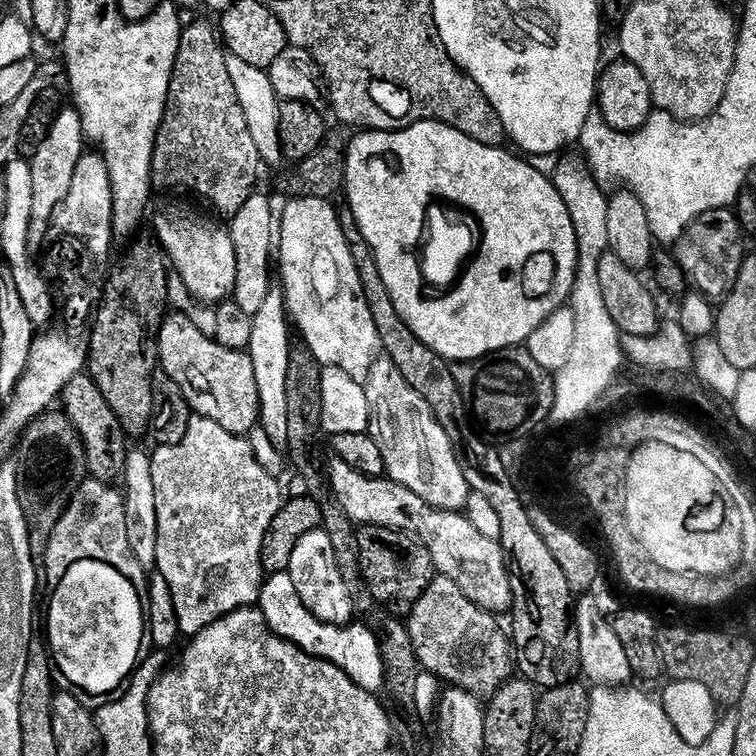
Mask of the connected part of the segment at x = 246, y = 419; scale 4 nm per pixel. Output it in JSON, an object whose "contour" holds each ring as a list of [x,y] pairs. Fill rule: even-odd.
{"contour":[[[183,314],[167,317],[160,331],[159,367],[186,394],[193,413],[205,416],[230,434],[247,437],[257,427],[260,418],[260,387],[256,381],[254,362],[247,351],[235,352],[222,346],[216,339],[196,328]]]}

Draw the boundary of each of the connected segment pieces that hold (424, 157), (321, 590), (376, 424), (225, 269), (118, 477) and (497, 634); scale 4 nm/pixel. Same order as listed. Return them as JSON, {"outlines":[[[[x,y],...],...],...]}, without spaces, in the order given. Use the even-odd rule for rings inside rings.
{"outlines":[[[[416,120],[401,132],[385,130],[373,132],[361,131],[346,148],[343,187],[348,192],[346,203],[352,208],[354,218],[366,242],[372,247],[373,256],[378,262],[378,274],[382,274],[382,282],[386,282],[386,290],[390,290],[390,298],[394,298],[394,306],[398,314],[402,314],[402,322],[430,346],[439,356],[449,362],[470,360],[483,361],[483,356],[491,352],[503,353],[509,348],[523,345],[550,314],[569,303],[572,290],[576,286],[576,267],[578,266],[578,246],[574,232],[574,223],[562,197],[558,194],[553,181],[543,176],[532,164],[527,164],[515,151],[507,152],[507,147],[491,148],[482,146],[482,142],[474,142],[466,134],[454,130],[448,124],[439,124],[437,120]]],[[[323,530],[306,534],[306,538],[294,546],[294,558],[290,558],[287,572],[290,578],[294,578],[294,590],[298,598],[302,598],[306,607],[322,622],[341,626],[353,623],[354,592],[346,586],[334,558],[334,546],[330,546],[330,538]]],[[[381,358],[375,364],[376,361],[367,369],[364,393],[370,409],[370,432],[378,442],[378,450],[382,450],[387,479],[414,490],[430,506],[463,513],[468,507],[470,489],[446,430],[442,430],[430,406],[402,378],[402,370],[392,360]]],[[[172,204],[156,216],[156,236],[171,267],[186,282],[186,290],[193,300],[204,306],[216,306],[227,301],[236,290],[236,259],[229,229],[215,224],[208,216]],[[157,236],[157,237],[156,237]]],[[[81,374],[67,384],[62,393],[62,411],[80,431],[88,459],[87,475],[93,480],[100,480],[103,484],[111,486],[123,481],[126,458],[130,451],[128,445],[130,437],[122,430],[122,422],[118,422],[118,414],[110,410],[110,402],[102,398],[102,390],[98,390],[91,376]]],[[[437,575],[435,580],[422,594],[422,598],[412,607],[406,617],[410,642],[414,642],[416,657],[421,669],[431,674],[445,685],[461,688],[470,694],[481,698],[491,698],[514,676],[514,645],[509,633],[500,629],[500,624],[495,615],[487,612],[485,608],[479,608],[450,578]]]]}

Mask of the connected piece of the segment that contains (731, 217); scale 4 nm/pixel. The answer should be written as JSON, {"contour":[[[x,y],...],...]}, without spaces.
{"contour":[[[719,208],[702,214],[685,228],[674,245],[676,261],[682,266],[685,276],[709,301],[719,302],[734,290],[738,274],[746,259],[744,232],[740,220],[732,208]]]}

